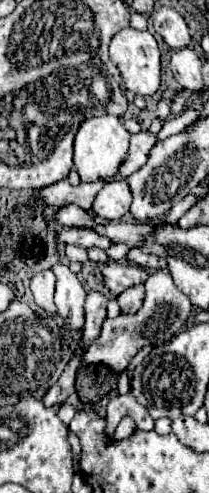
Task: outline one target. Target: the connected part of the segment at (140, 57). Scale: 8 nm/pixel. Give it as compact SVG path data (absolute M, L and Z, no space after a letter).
M134 28L120 30L110 42L110 60L118 66L122 80L126 84L126 90L140 94L140 96L156 94L156 90L160 86L160 76L162 76L160 50L158 50L154 36L148 30L144 30L144 32L134 30Z

